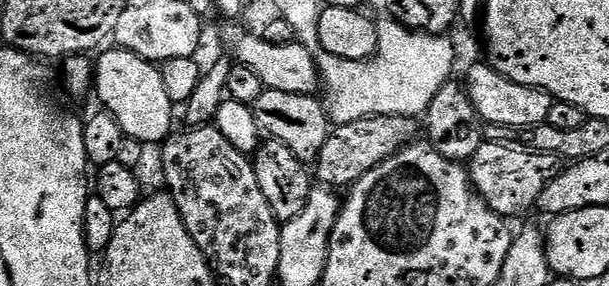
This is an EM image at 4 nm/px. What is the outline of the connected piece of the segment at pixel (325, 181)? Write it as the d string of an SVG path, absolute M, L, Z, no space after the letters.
M378 115L358 119L354 123L337 125L329 132L326 143L322 143L322 151L316 156L315 180L324 187L351 187L358 179L362 179L362 175L366 175L366 171L378 167L378 163L390 159L413 144L419 138L416 137L419 133L421 136L421 122L406 115Z

